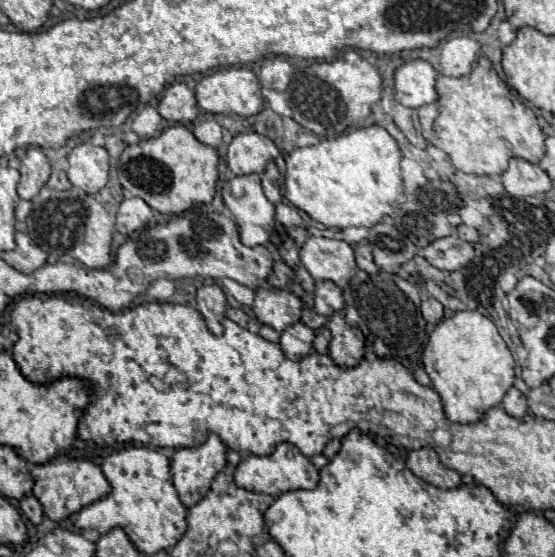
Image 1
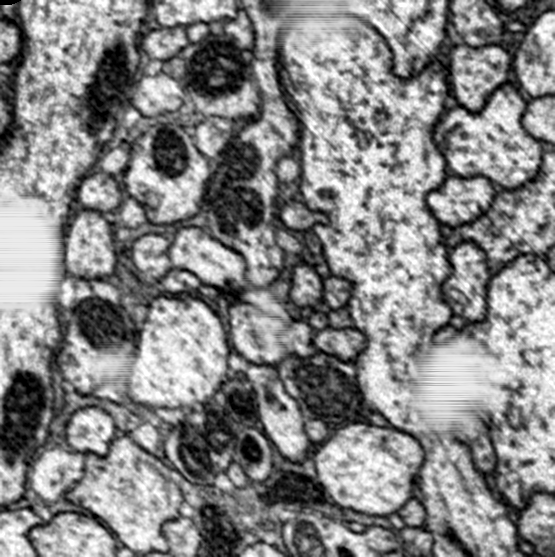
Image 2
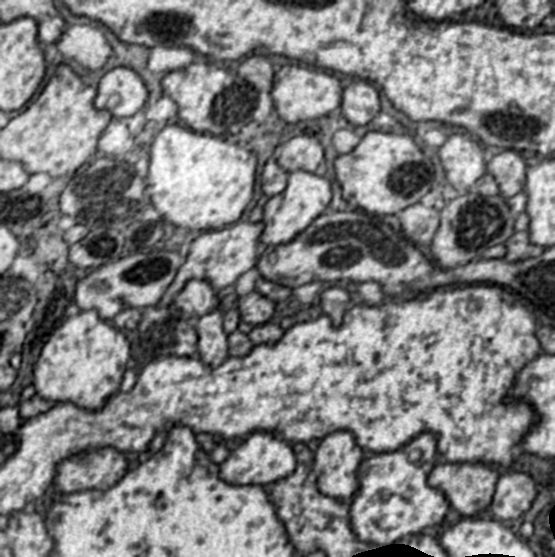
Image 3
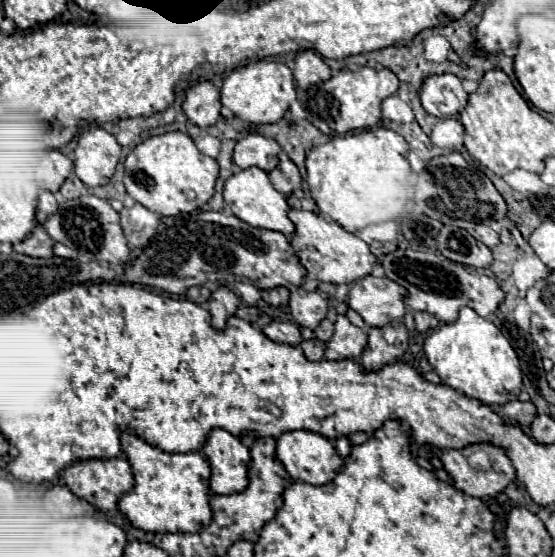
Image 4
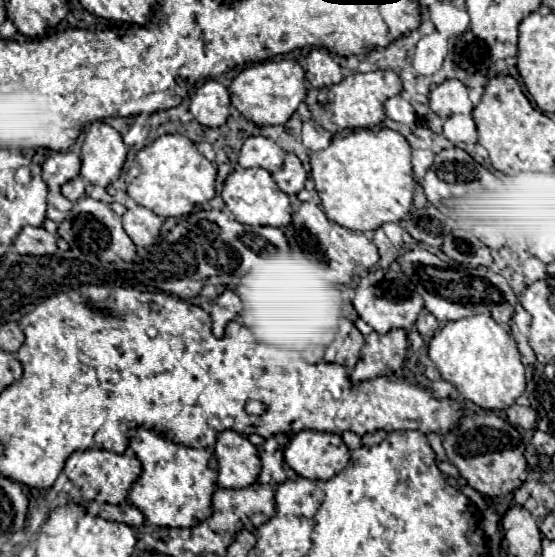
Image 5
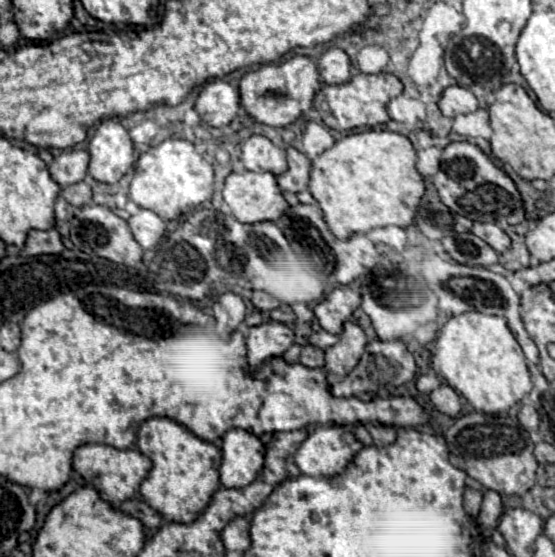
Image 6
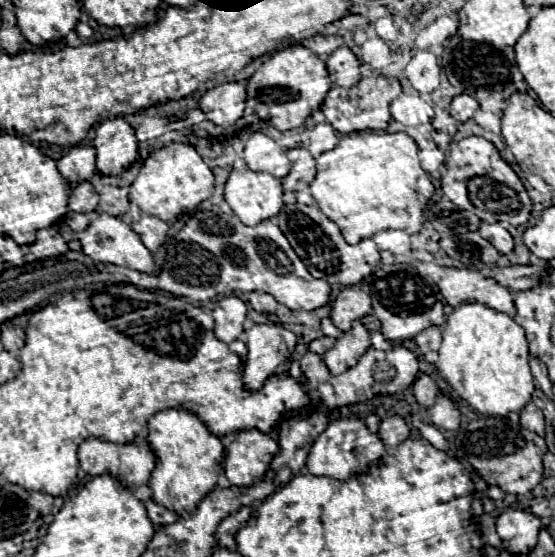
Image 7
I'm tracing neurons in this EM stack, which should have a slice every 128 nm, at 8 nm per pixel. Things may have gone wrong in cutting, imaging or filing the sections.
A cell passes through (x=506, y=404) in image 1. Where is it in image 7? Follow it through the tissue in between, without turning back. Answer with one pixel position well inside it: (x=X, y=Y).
(x=532, y=418)

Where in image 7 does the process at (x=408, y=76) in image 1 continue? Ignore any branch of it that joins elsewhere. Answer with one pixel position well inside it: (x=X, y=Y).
(x=463, y=107)

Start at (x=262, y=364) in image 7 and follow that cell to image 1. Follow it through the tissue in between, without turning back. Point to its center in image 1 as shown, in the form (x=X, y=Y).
(x=297, y=342)

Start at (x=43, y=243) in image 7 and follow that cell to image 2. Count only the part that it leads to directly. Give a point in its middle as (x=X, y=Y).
(x=240, y=31)

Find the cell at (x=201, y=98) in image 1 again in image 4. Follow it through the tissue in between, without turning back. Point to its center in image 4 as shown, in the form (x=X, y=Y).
(x=260, y=94)

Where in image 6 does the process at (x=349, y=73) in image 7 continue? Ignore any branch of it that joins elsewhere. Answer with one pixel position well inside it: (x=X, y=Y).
(x=334, y=66)

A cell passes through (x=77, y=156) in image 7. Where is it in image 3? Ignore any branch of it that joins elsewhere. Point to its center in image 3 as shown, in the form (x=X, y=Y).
(x=509, y=170)

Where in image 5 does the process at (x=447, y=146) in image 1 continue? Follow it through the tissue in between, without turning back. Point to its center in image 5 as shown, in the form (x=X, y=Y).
(x=518, y=139)

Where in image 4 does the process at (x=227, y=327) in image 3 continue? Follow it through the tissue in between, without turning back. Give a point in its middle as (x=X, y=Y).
(x=325, y=332)

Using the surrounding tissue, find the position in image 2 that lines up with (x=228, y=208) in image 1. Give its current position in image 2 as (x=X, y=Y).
(x=205, y=231)

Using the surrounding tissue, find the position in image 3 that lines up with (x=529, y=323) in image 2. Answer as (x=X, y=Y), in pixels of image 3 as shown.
(x=224, y=530)

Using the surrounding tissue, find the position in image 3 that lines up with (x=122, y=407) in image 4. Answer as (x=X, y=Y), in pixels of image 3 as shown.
(x=432, y=407)

